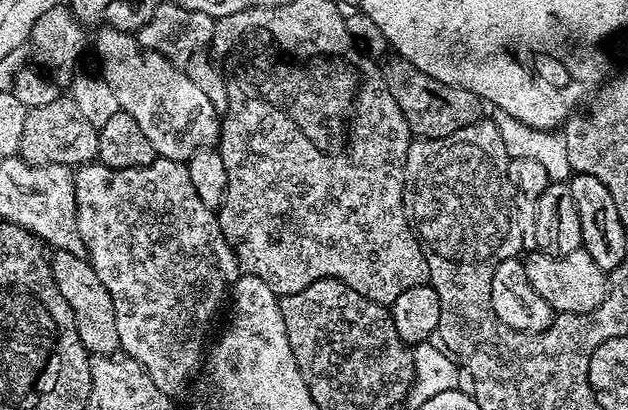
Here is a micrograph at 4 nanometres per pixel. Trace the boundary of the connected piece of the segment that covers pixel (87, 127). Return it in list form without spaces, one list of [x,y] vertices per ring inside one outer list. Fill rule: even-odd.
[[[59,97],[49,105],[36,105],[24,117],[24,133],[20,133],[18,155],[32,166],[75,165],[92,163],[98,157],[98,128],[88,121],[69,97]]]

